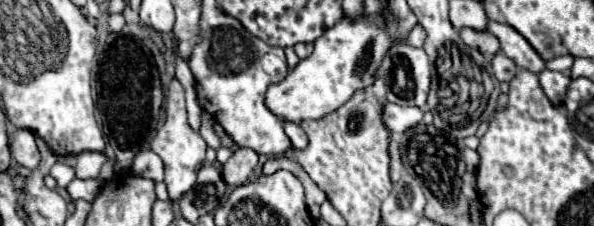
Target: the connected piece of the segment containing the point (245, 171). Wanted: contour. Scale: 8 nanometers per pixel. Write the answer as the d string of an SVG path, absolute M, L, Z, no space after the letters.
M239 149L223 165L223 181L233 187L247 183L249 177L253 175L257 163L259 163L259 155L253 149Z

